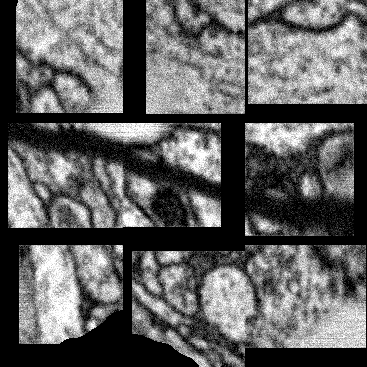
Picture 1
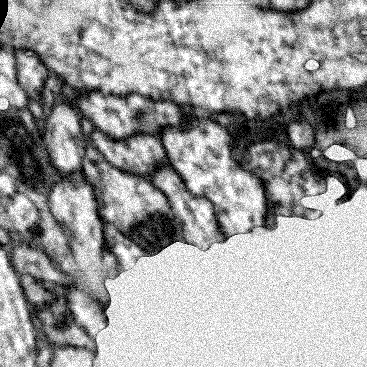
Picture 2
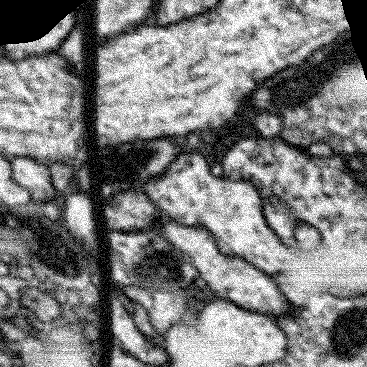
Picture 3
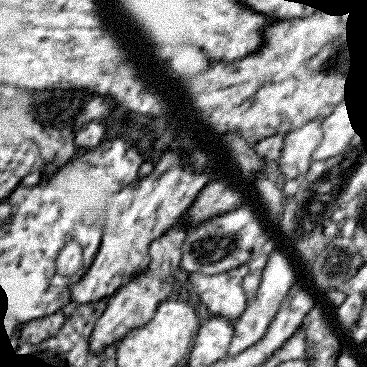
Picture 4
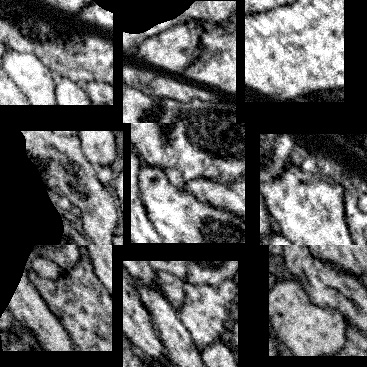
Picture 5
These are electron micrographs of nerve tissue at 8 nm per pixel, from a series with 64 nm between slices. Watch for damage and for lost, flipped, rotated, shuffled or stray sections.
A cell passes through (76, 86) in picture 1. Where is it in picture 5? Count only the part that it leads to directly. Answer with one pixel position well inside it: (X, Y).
(98, 140)

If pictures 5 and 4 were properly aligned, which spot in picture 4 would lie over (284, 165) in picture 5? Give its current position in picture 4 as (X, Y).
(174, 168)

